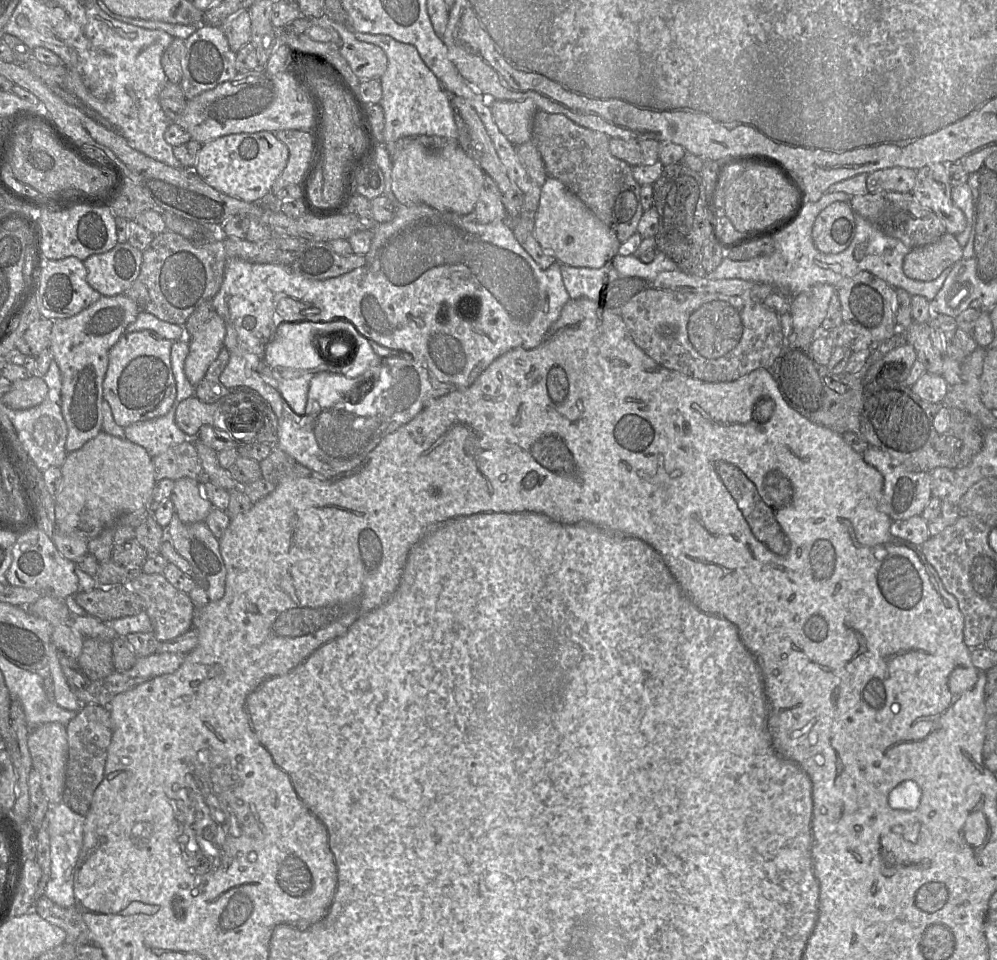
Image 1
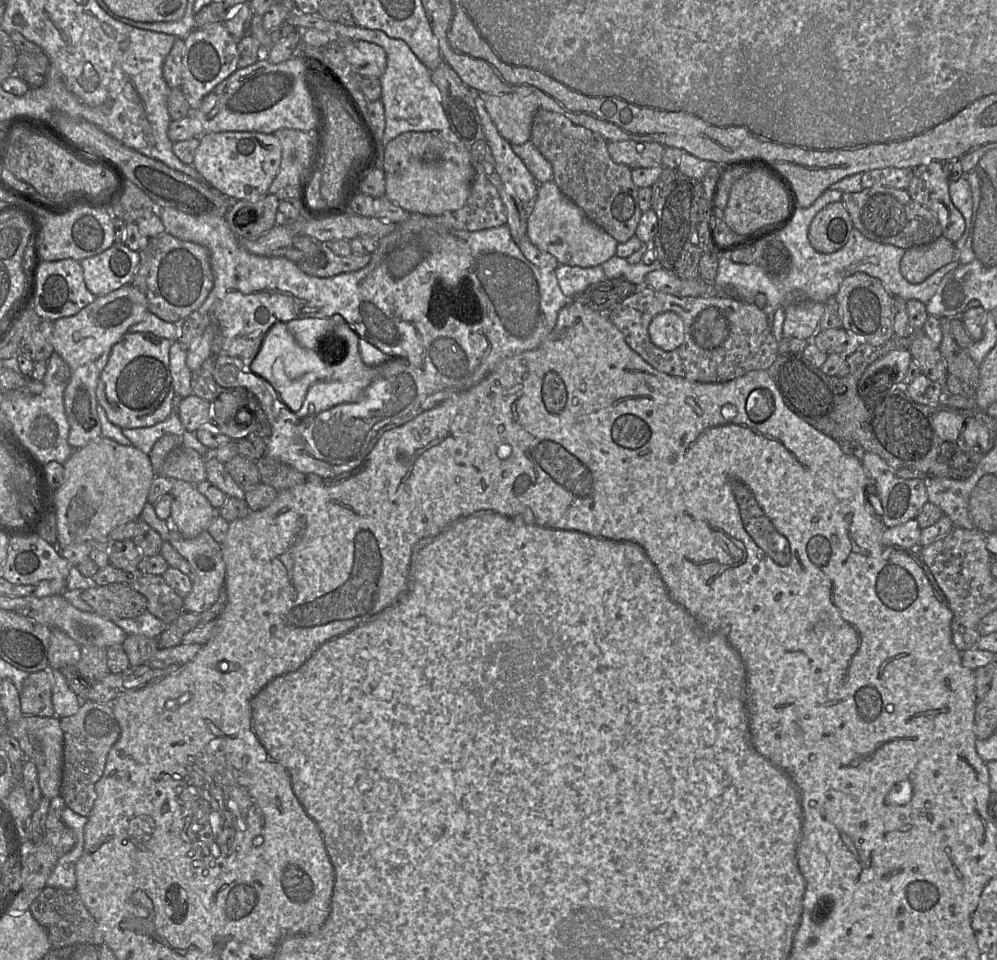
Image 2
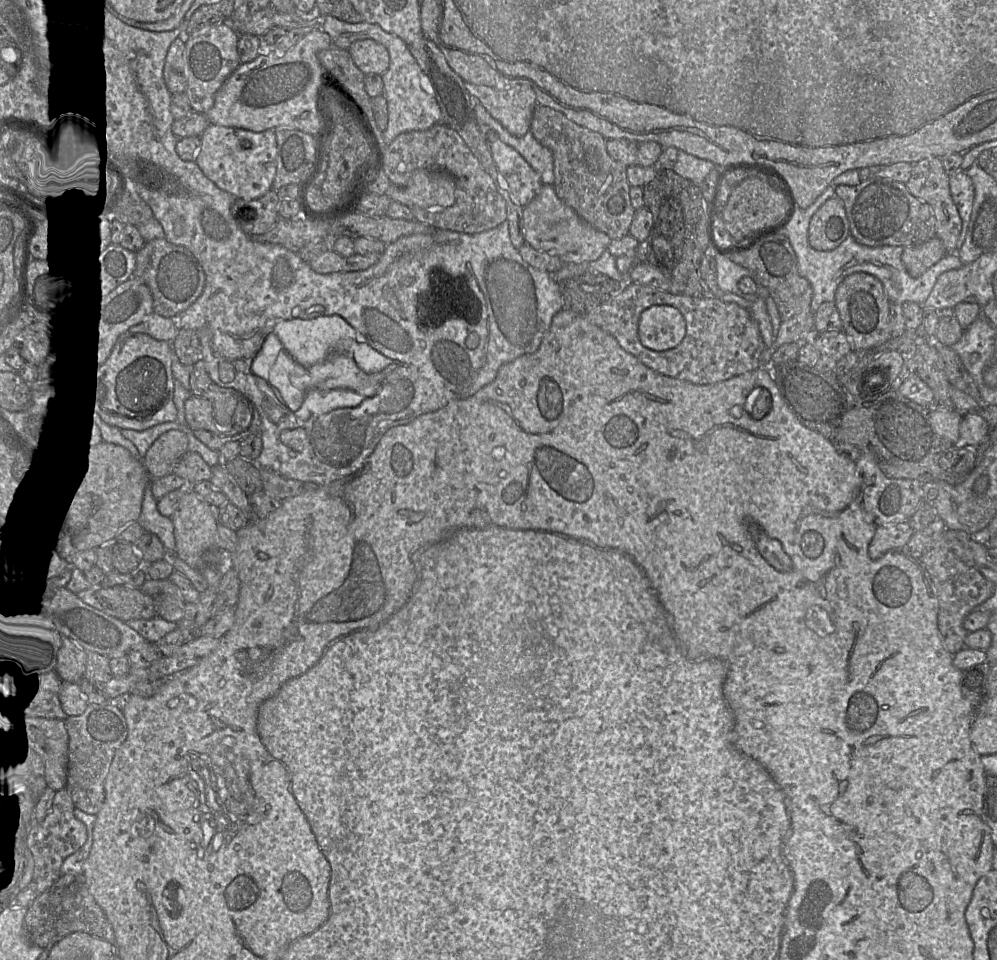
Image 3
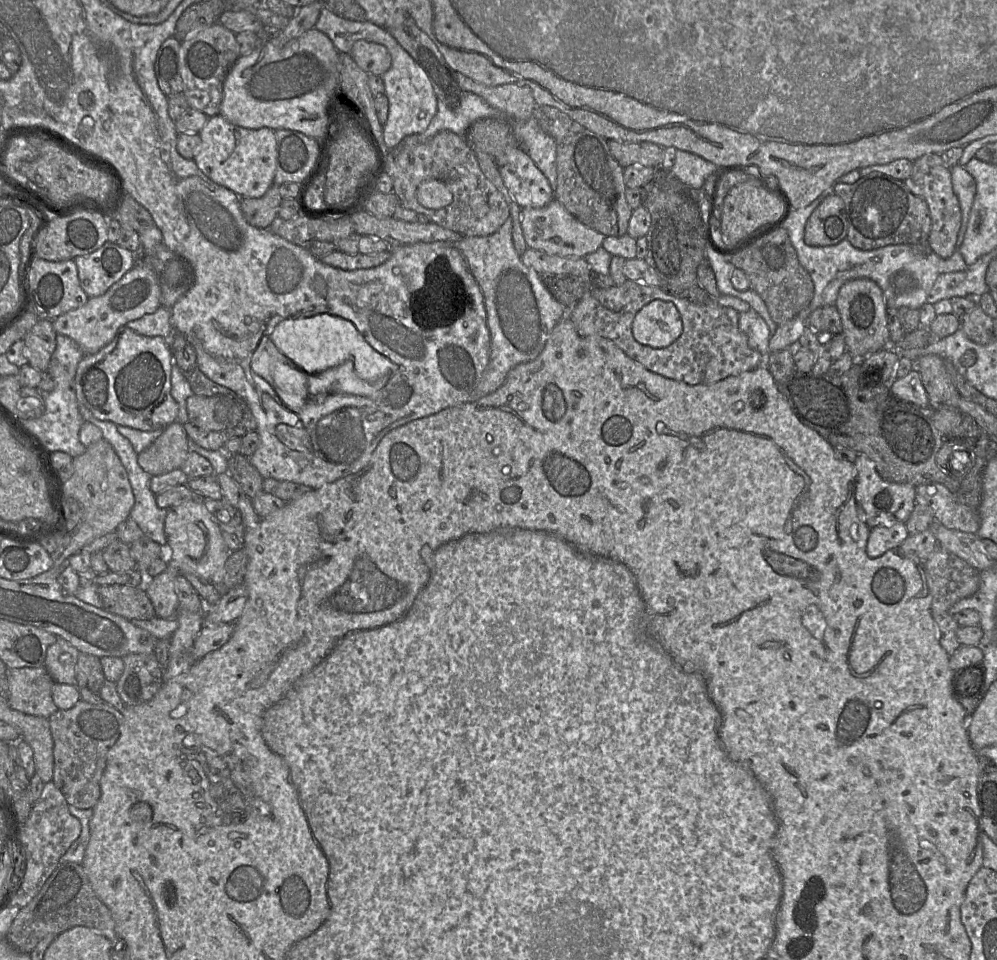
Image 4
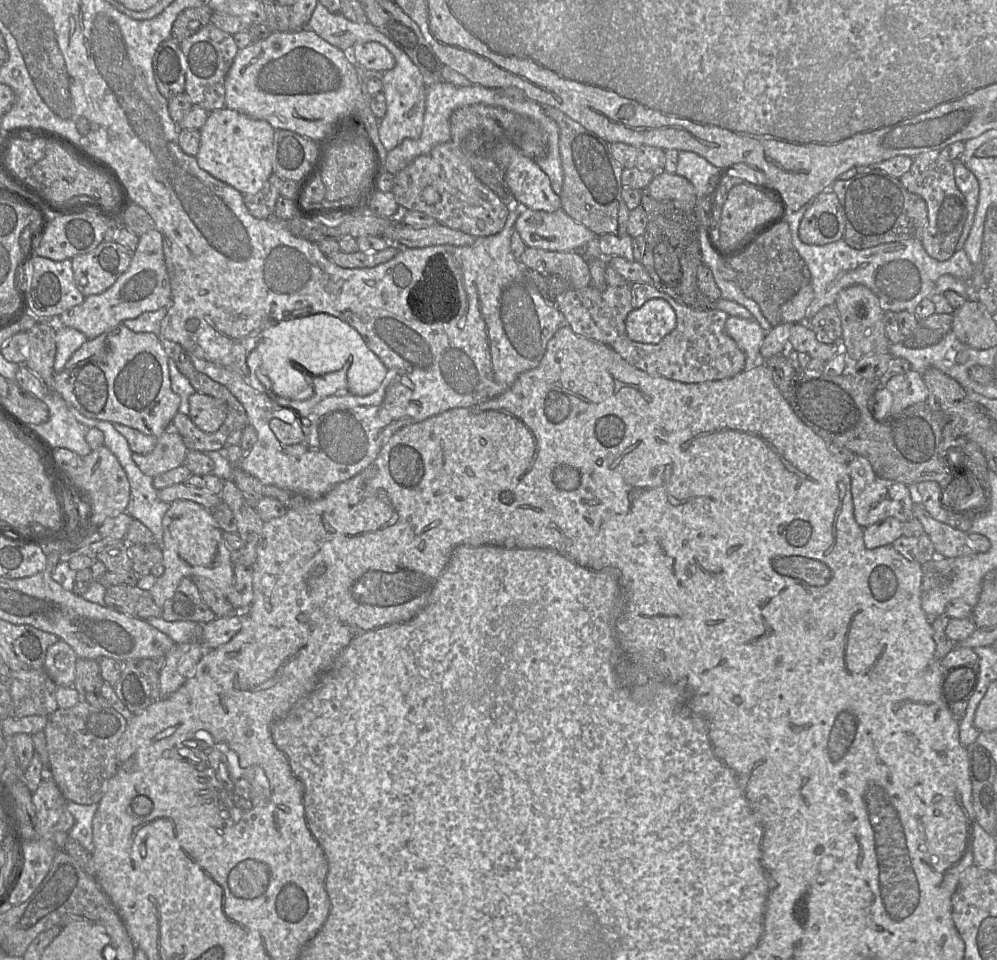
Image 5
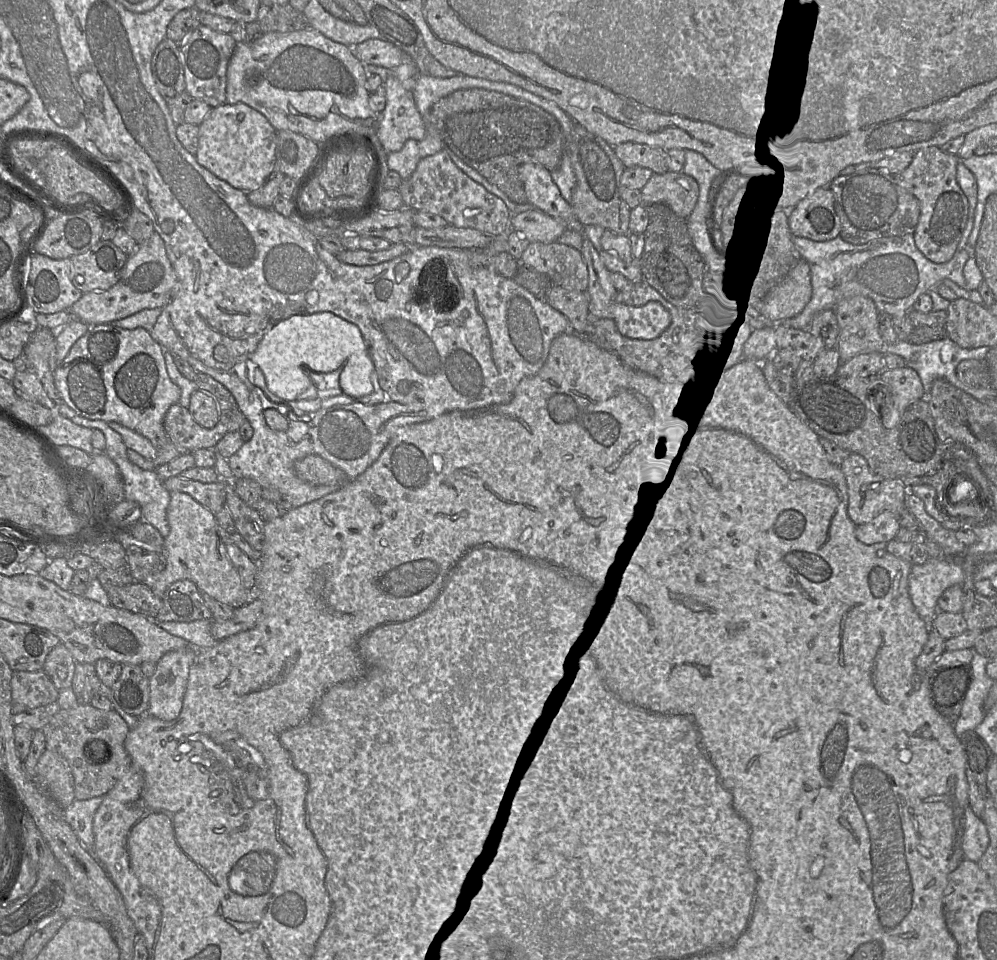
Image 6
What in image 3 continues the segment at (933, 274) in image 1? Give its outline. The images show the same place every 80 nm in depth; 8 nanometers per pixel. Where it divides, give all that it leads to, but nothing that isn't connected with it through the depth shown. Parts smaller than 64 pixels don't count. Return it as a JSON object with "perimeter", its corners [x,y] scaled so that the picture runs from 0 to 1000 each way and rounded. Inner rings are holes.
{"perimeter":[[[937,247],[925,254],[908,257],[905,273],[911,285],[916,290],[921,290],[949,265],[945,251]]]}

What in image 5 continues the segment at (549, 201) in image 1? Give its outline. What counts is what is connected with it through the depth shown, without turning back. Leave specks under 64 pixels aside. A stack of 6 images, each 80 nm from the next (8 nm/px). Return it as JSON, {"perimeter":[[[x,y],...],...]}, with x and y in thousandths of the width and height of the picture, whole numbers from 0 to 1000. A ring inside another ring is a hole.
{"perimeter":[[[525,218],[517,231],[517,240],[529,257],[542,258],[548,261],[581,261],[592,251],[601,247],[587,235],[577,231],[564,218],[556,221]]]}

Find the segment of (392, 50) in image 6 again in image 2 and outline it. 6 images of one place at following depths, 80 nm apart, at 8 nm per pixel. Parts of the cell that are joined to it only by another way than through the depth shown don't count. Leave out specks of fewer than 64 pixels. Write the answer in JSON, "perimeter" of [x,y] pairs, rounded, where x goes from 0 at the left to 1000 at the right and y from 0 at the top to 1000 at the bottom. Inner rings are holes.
{"perimeter":[[[337,41],[353,71],[363,80],[380,81],[388,69],[386,52],[379,46],[364,42]]]}

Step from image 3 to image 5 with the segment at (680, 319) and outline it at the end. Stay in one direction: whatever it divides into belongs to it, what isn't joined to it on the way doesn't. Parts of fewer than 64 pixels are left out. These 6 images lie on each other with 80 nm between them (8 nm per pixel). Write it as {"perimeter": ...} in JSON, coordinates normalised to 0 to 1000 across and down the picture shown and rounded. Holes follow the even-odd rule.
{"perimeter":[[[655,310],[634,323],[628,331],[630,351],[638,356],[657,358],[678,340],[678,326],[665,311]]]}

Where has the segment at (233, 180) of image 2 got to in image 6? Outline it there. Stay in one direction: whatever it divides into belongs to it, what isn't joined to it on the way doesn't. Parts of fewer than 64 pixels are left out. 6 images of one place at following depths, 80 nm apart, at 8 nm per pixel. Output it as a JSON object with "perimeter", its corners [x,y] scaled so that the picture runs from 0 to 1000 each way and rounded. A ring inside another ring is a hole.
{"perimeter":[[[244,107],[213,113],[200,130],[197,168],[220,186],[244,200],[260,197],[277,170],[278,136],[268,123]]]}

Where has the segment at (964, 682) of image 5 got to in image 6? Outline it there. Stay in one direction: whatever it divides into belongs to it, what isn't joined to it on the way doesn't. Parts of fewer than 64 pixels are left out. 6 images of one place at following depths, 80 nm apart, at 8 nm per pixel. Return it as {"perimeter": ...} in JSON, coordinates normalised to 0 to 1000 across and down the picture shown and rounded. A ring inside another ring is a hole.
{"perimeter":[[[959,694],[944,699],[929,697],[933,723],[938,739],[957,755],[964,743],[966,729],[974,709],[971,694]]]}

